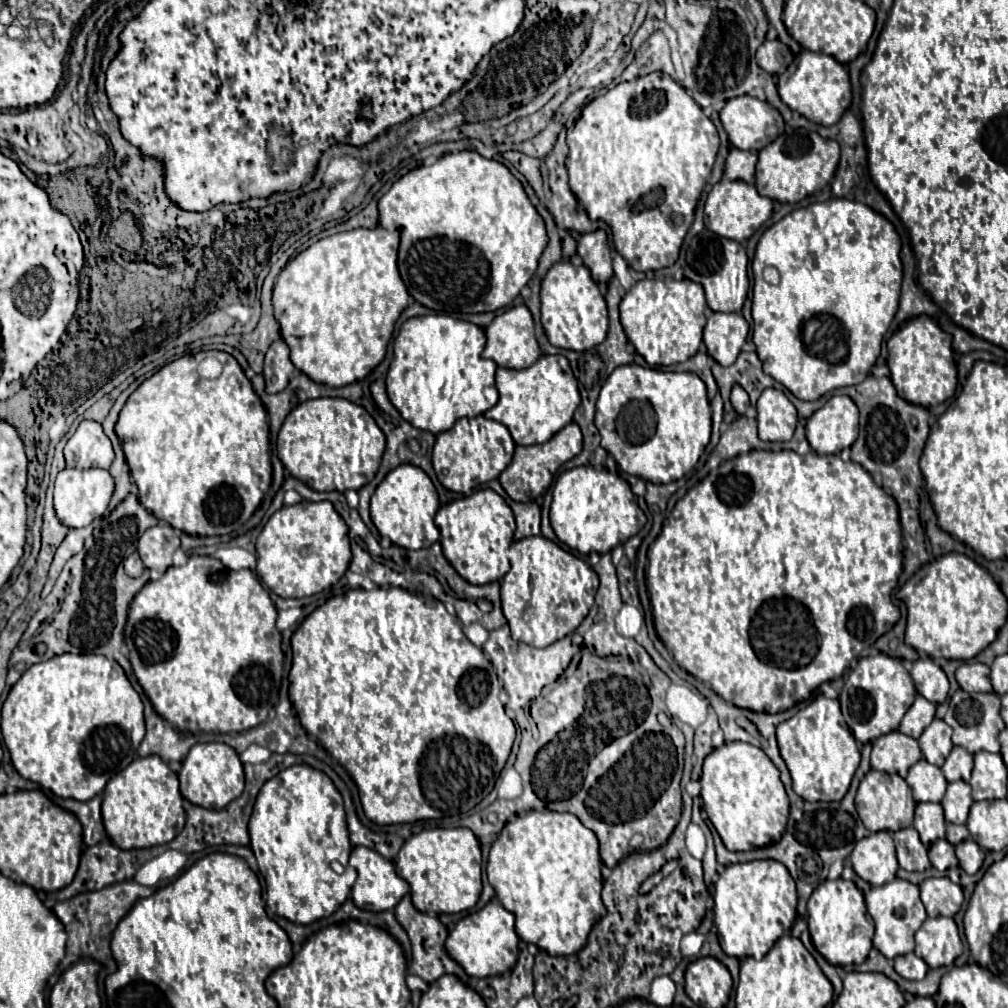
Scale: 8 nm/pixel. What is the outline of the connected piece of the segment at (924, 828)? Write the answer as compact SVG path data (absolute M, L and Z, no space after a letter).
M920 802L916 806L914 828L920 834L924 846L930 846L936 840L944 838L944 810L936 802Z

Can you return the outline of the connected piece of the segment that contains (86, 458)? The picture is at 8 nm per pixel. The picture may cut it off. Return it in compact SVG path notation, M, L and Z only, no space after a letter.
M82 420L64 446L64 458L66 464L74 468L110 468L114 450L102 424L96 420Z

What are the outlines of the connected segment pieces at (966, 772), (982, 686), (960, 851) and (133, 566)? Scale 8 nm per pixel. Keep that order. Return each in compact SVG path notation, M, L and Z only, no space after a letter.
M954 746L942 766L942 772L948 782L954 782L954 780L968 782L972 766L974 766L974 756L968 750L964 750L962 746Z
M964 662L956 670L956 680L966 692L992 692L990 666L980 662Z
M966 838L964 842L960 842L960 846L956 846L956 856L960 860L960 866L966 870L966 874L976 874L982 868L986 852L980 846L976 846L972 838Z
M132 552L132 554L124 560L124 570L126 570L126 574L132 576L132 578L138 578L138 576L144 572L144 564L142 564L138 552Z

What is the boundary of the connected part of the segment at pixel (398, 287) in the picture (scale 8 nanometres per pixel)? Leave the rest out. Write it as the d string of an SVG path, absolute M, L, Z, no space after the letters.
M382 226L354 228L332 234L314 242L286 264L274 284L274 316L280 324L282 338L290 348L294 366L318 384L346 386L362 380L374 370L384 354L394 332L394 322L408 304L408 290L398 272L398 242L400 232Z

